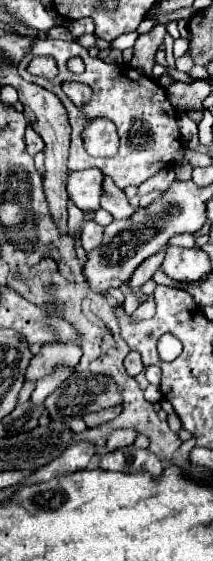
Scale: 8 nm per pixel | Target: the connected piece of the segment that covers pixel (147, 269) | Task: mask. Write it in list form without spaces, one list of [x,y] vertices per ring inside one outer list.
[[[161,248],[157,254],[153,254],[151,258],[147,258],[145,262],[141,262],[141,264],[135,268],[135,272],[133,272],[131,280],[129,280],[129,286],[131,286],[133,294],[137,292],[137,288],[139,288],[143,282],[151,280],[151,276],[155,274],[155,270],[161,266],[161,262],[163,262],[163,258],[165,258],[165,252],[167,252],[167,248]]]

